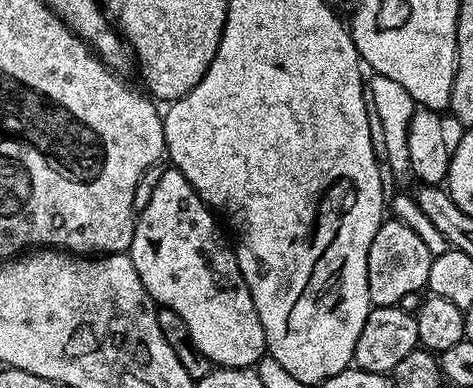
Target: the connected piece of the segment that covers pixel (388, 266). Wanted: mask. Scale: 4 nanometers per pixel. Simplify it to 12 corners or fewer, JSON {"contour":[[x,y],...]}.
{"contour":[[385,219],[370,242],[368,289],[390,308],[428,283],[432,257],[410,226]]}

